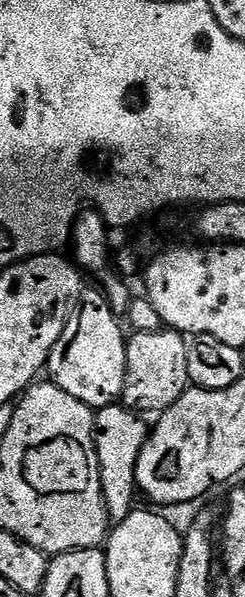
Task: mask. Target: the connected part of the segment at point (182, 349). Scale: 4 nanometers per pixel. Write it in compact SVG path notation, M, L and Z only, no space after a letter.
M172 329L130 334L127 339L127 373L120 402L138 413L160 413L175 405L191 386L187 373L188 348L186 336Z

